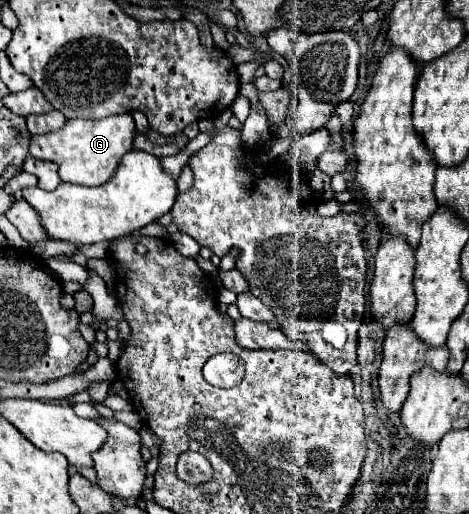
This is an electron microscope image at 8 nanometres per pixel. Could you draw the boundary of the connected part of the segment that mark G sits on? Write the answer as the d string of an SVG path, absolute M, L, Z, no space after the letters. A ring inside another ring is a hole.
M127 113L111 115L101 121L69 119L59 131L31 137L31 155L37 159L47 159L57 163L61 179L67 183L97 187L113 177L117 165L121 163L121 157L133 149L135 135L137 135L135 121Z

